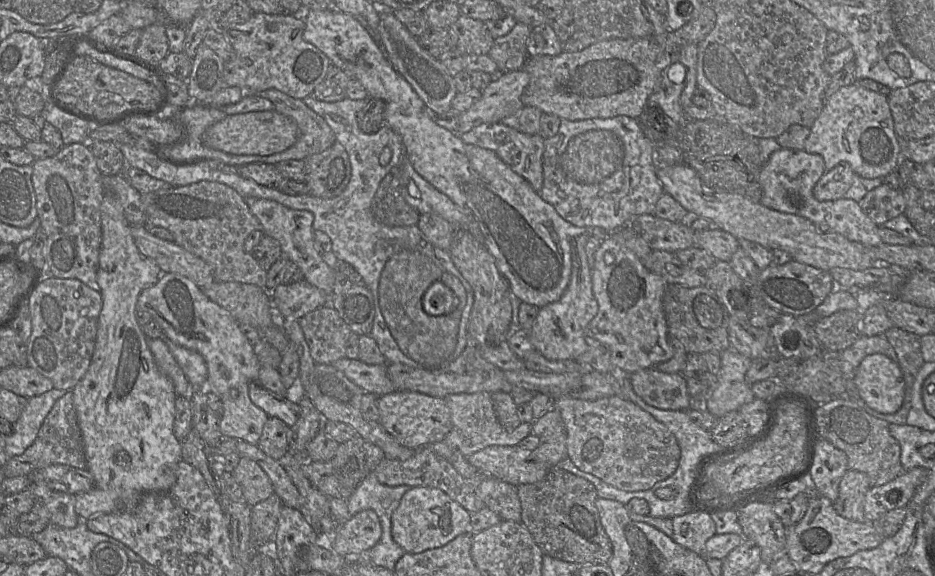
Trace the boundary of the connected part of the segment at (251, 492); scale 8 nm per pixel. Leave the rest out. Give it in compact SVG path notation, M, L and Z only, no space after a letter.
M241 457L238 465L231 473L242 487L244 501L251 507L274 493L268 475L248 457Z

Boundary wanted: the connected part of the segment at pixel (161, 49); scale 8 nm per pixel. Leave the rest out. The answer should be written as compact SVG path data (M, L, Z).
M156 22L142 30L142 36L134 55L153 65L158 65L169 52L166 24Z

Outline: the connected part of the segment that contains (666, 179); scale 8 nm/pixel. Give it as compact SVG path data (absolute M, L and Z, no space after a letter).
M684 163L674 166L658 165L657 176L664 193L671 195L688 211L689 220L692 216L711 220L719 229L736 239L758 243L769 250L783 250L791 255L792 260L826 272L836 267L864 270L874 266L875 261L861 244L838 233L820 232L810 220L767 208L760 202L753 202L744 193L709 191L695 170Z

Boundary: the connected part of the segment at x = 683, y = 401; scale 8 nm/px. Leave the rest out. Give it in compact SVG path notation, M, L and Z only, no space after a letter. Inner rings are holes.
M654 368L630 374L634 392L648 405L661 410L687 411L691 396L682 373L664 373Z

